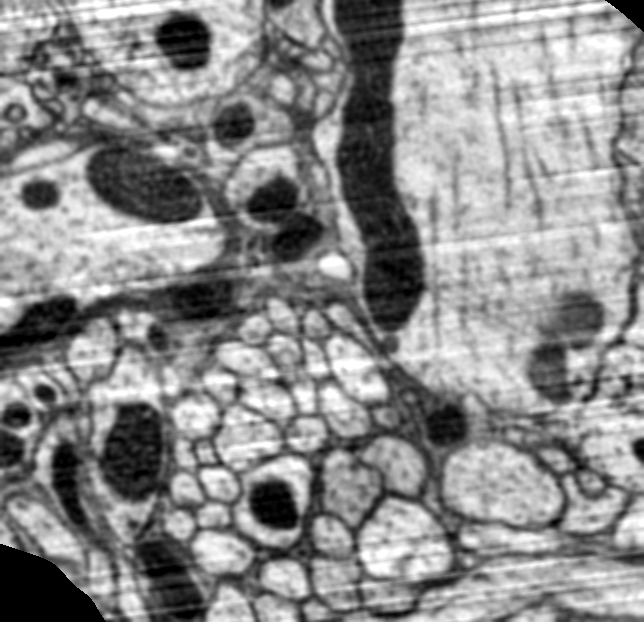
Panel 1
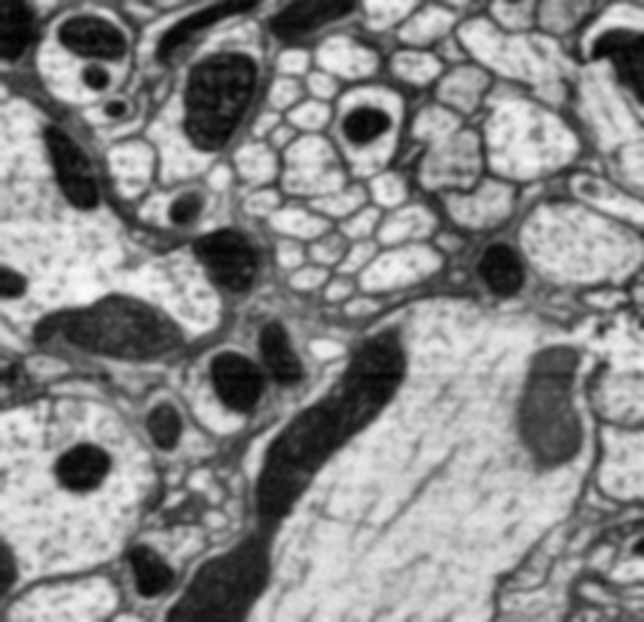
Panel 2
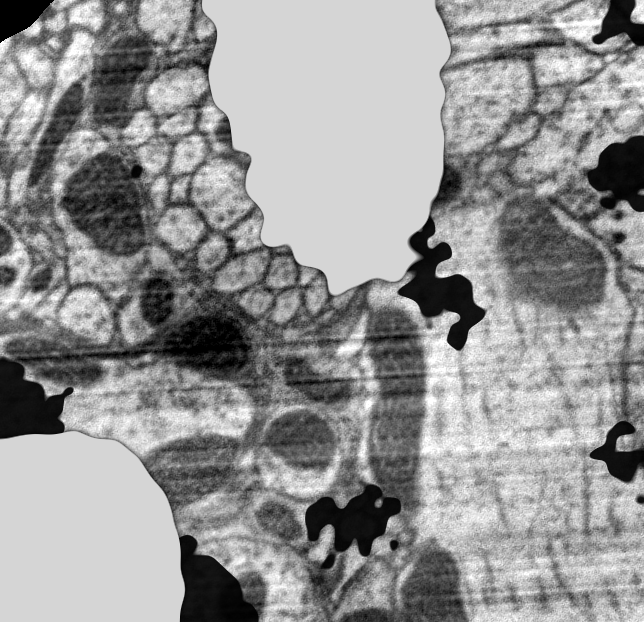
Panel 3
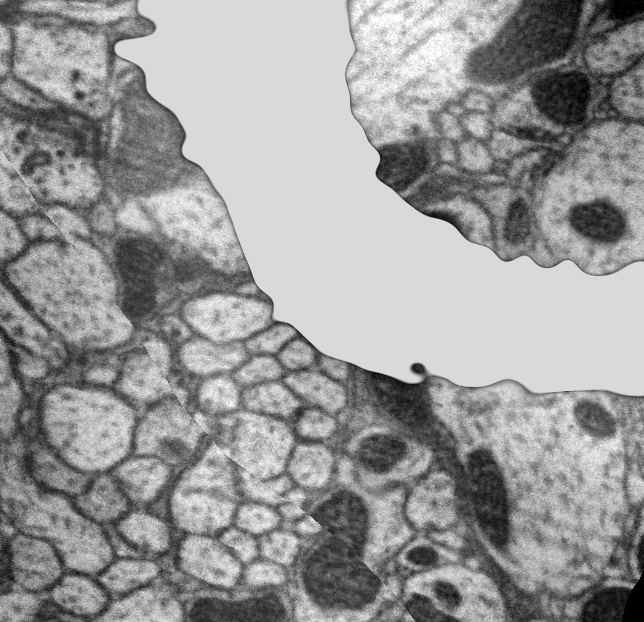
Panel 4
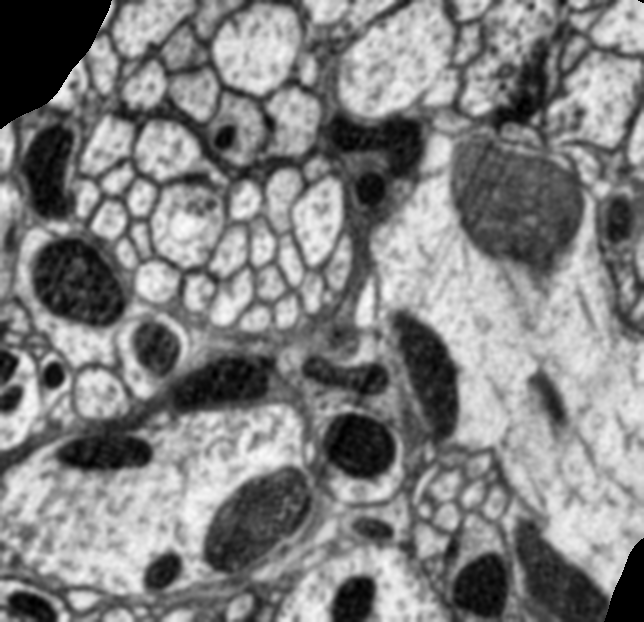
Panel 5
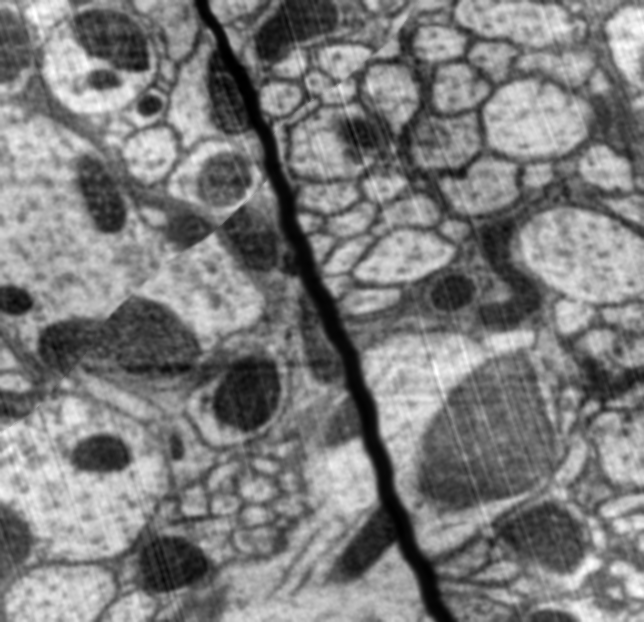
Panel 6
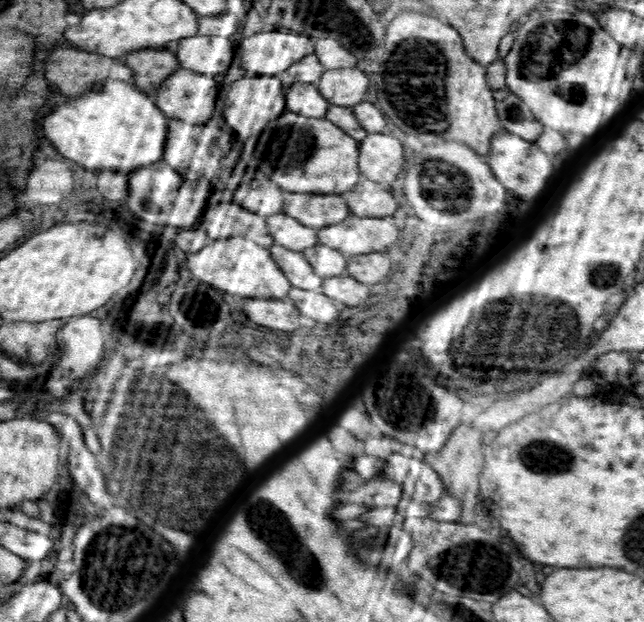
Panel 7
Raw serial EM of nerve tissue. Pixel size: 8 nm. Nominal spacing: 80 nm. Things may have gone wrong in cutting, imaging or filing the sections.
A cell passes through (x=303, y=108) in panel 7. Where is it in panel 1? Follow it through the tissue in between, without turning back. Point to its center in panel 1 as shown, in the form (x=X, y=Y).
(x=221, y=484)

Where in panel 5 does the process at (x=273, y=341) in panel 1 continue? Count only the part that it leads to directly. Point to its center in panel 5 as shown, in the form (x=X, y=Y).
(x=271, y=284)

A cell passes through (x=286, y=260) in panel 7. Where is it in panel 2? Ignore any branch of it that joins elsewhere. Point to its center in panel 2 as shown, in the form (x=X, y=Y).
(x=359, y=254)

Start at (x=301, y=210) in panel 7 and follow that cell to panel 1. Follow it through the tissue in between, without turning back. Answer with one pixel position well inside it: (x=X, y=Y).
(x=270, y=399)

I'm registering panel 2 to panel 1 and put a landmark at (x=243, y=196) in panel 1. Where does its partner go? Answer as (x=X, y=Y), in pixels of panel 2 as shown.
(x=210, y=365)

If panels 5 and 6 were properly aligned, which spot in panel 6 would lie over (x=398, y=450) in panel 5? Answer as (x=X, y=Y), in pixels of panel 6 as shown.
(x=261, y=424)

